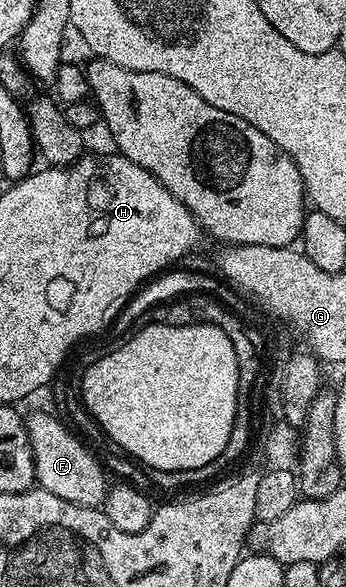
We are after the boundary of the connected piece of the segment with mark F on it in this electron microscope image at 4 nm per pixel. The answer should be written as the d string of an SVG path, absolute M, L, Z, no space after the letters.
M39 411L31 416L28 414L25 422L33 449L36 484L65 501L73 501L73 505L102 508L109 486L108 472L105 467L103 472L94 453L86 447L87 443L66 422L63 424L61 420L54 419L47 411Z

